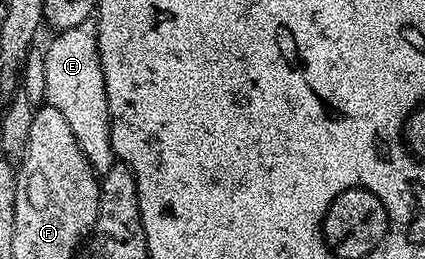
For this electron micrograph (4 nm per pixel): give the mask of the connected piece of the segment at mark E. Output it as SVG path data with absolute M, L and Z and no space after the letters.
M89 21L82 25L74 25L74 29L59 32L44 51L46 61L46 93L47 106L58 109L62 117L70 124L70 130L90 165L103 173L117 163L116 154L110 141L110 117L106 101L106 81L102 73L102 61L98 53L96 40L96 24Z

